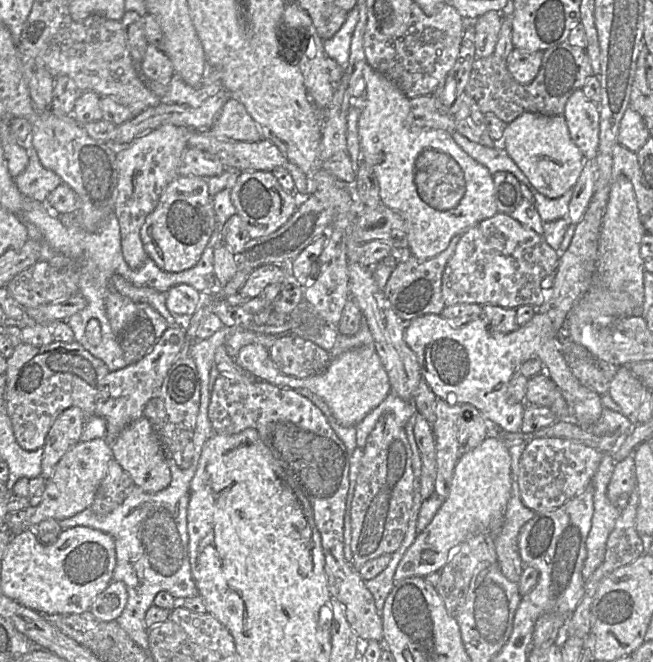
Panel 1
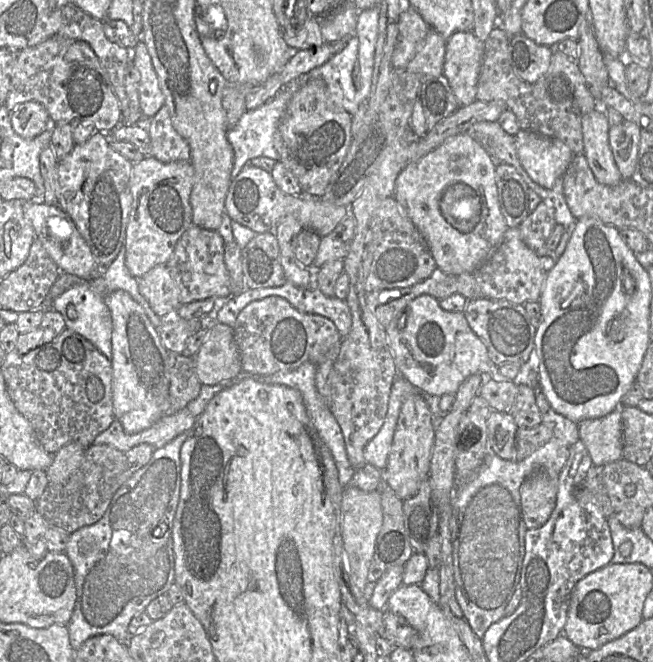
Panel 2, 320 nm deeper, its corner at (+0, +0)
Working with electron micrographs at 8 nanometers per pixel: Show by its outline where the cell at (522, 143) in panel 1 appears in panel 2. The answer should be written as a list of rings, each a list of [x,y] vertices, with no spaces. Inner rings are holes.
[[[520,129],[515,135],[515,145],[518,158],[531,179],[540,186],[550,189],[558,177],[563,177],[574,153],[561,140],[547,137],[539,133]]]

